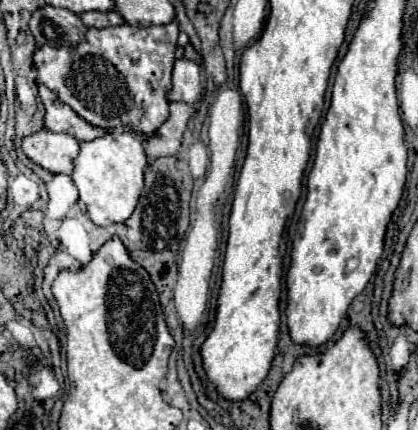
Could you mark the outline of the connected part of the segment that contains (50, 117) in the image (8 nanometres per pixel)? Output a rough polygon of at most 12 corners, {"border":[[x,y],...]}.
{"border":[[37,84],[45,106],[43,126],[95,140],[111,130],[93,128],[57,94]]}

